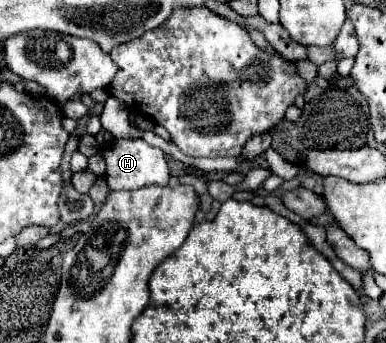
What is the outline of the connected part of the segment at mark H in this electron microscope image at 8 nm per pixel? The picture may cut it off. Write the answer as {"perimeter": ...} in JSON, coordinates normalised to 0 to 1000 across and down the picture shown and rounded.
{"perimeter":[[[298,405],[288,423],[277,423],[262,440],[267,464],[272,464],[272,516],[277,516],[277,539],[293,557],[313,557],[313,551],[360,551],[376,539],[433,539],[438,528],[438,487],[433,487],[433,464],[427,446],[412,429],[391,429],[381,423],[370,405]]]}

